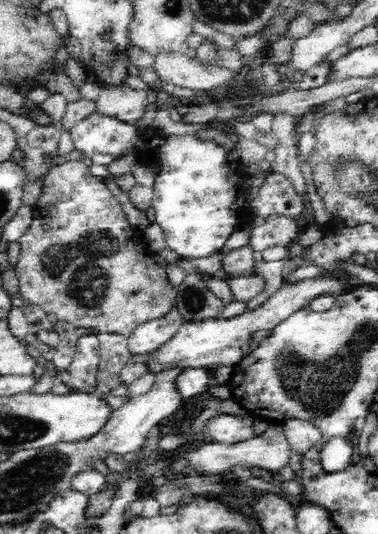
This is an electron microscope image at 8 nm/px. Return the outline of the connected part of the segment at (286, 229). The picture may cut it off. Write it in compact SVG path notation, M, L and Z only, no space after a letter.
M268 217L265 223L253 227L249 242L252 251L264 251L269 247L286 247L297 241L300 226L287 217Z

